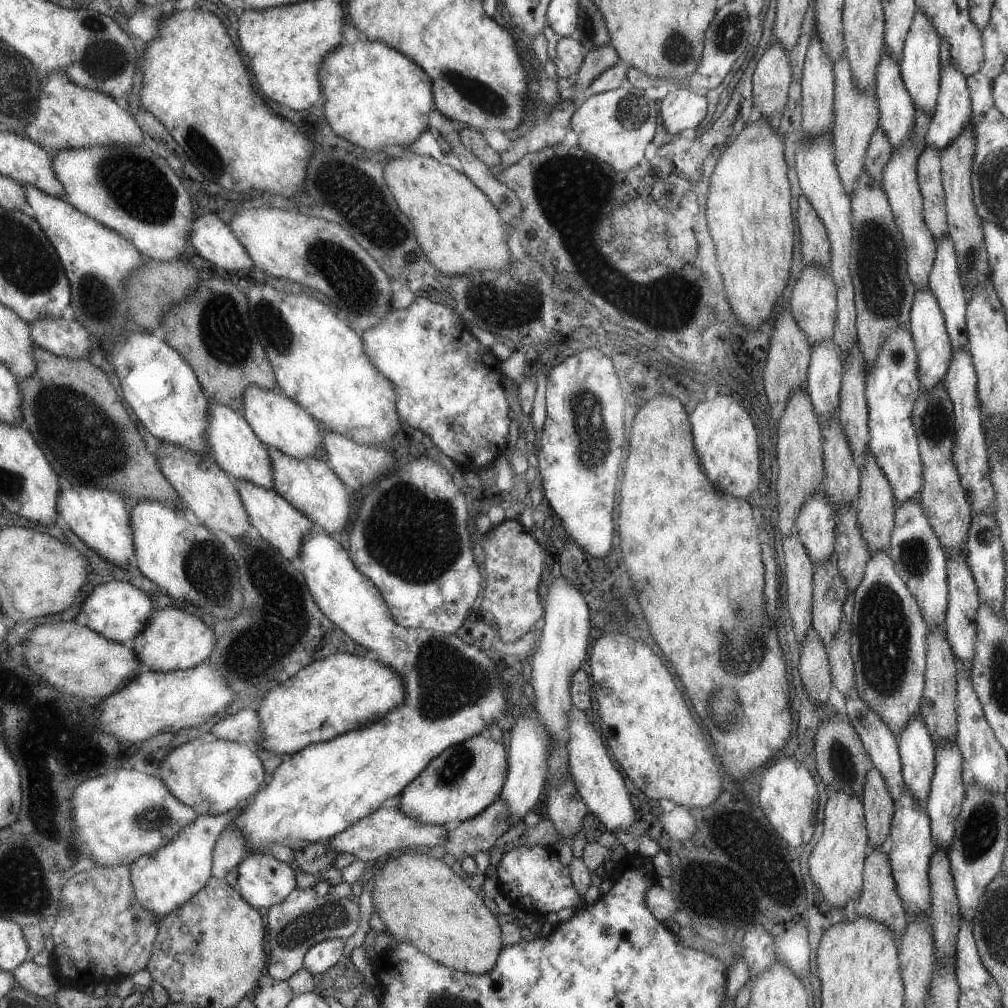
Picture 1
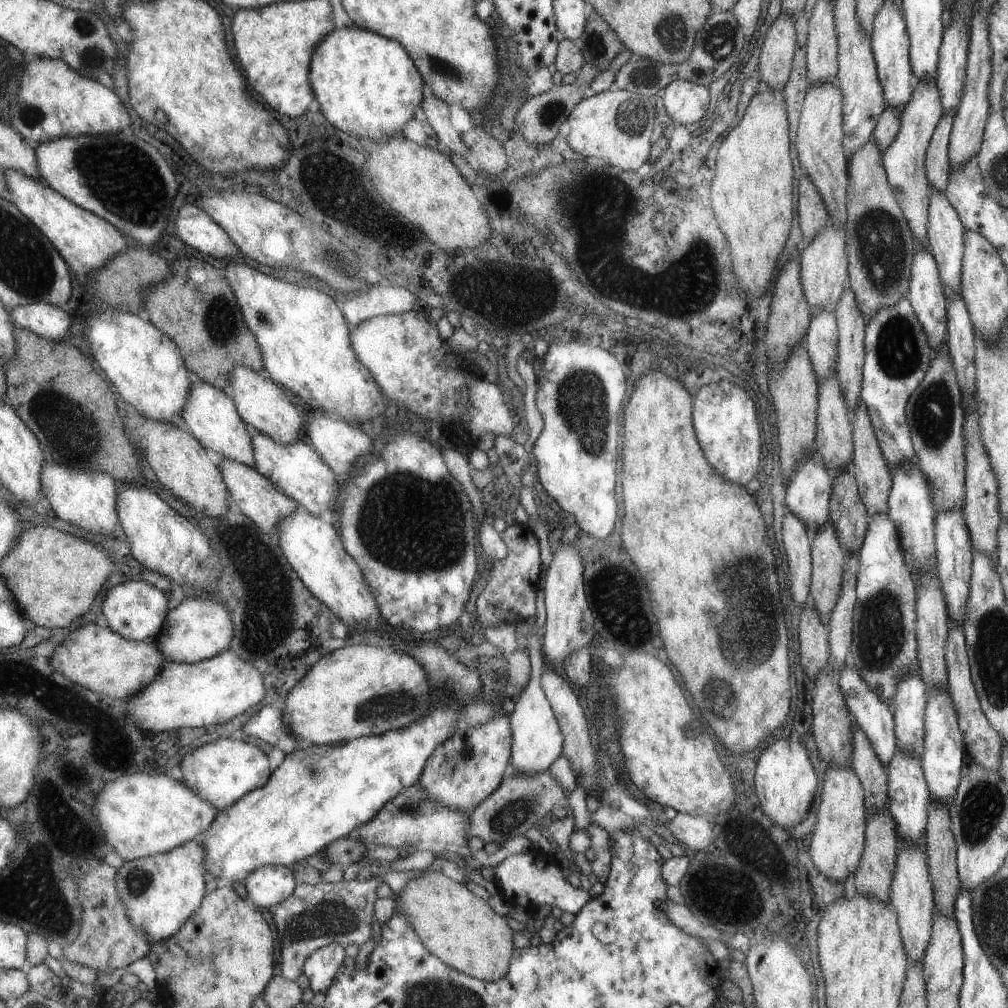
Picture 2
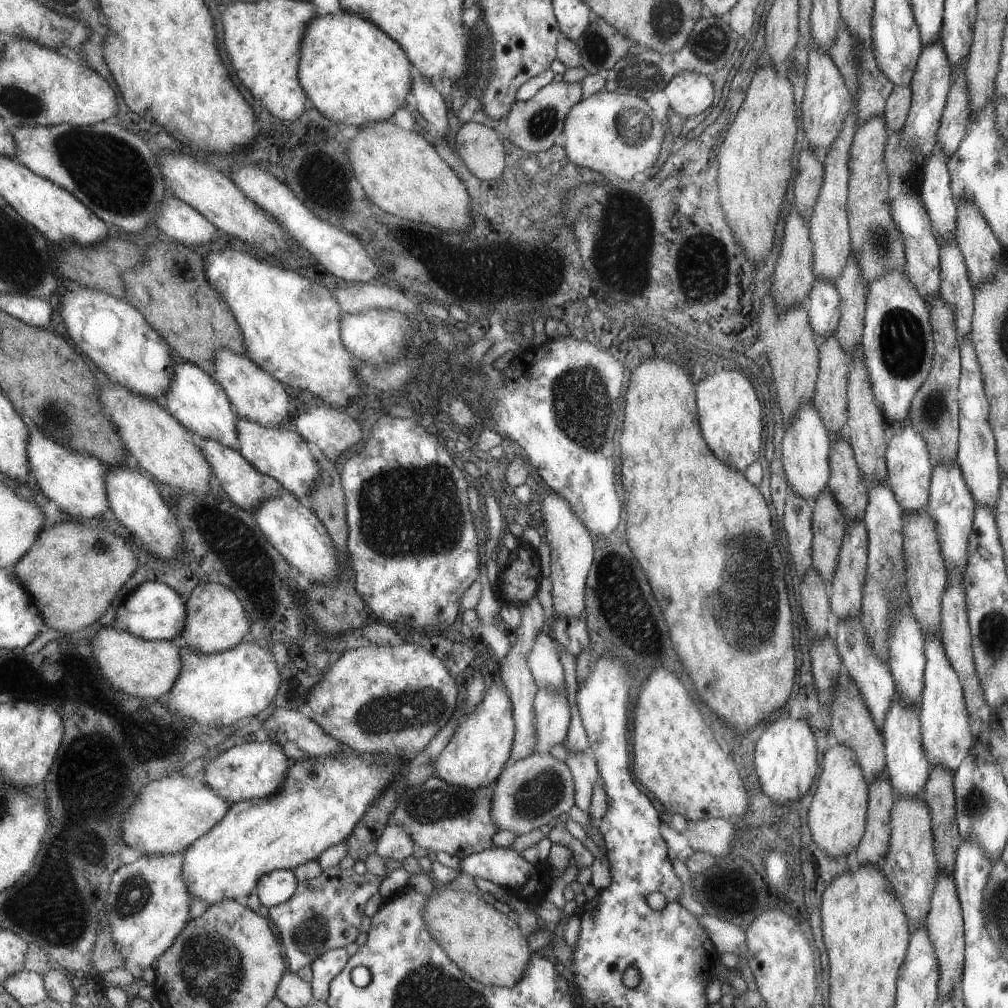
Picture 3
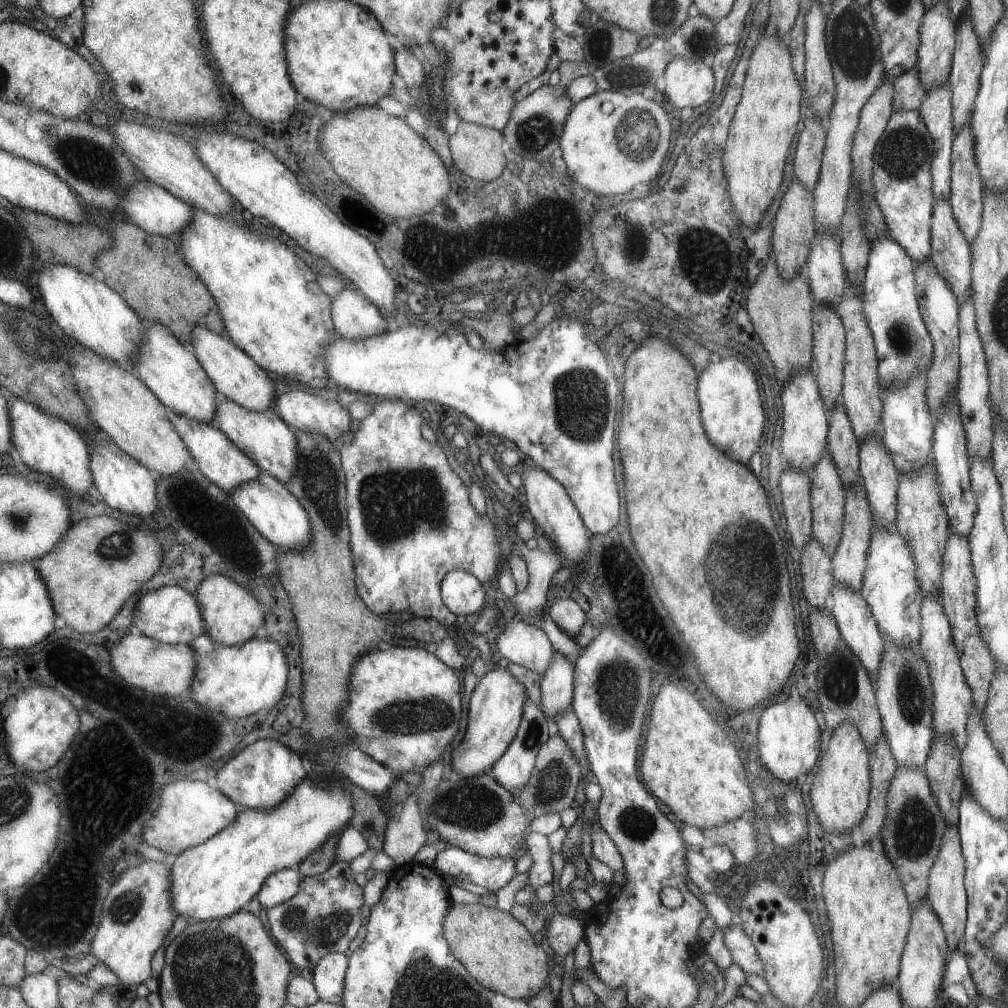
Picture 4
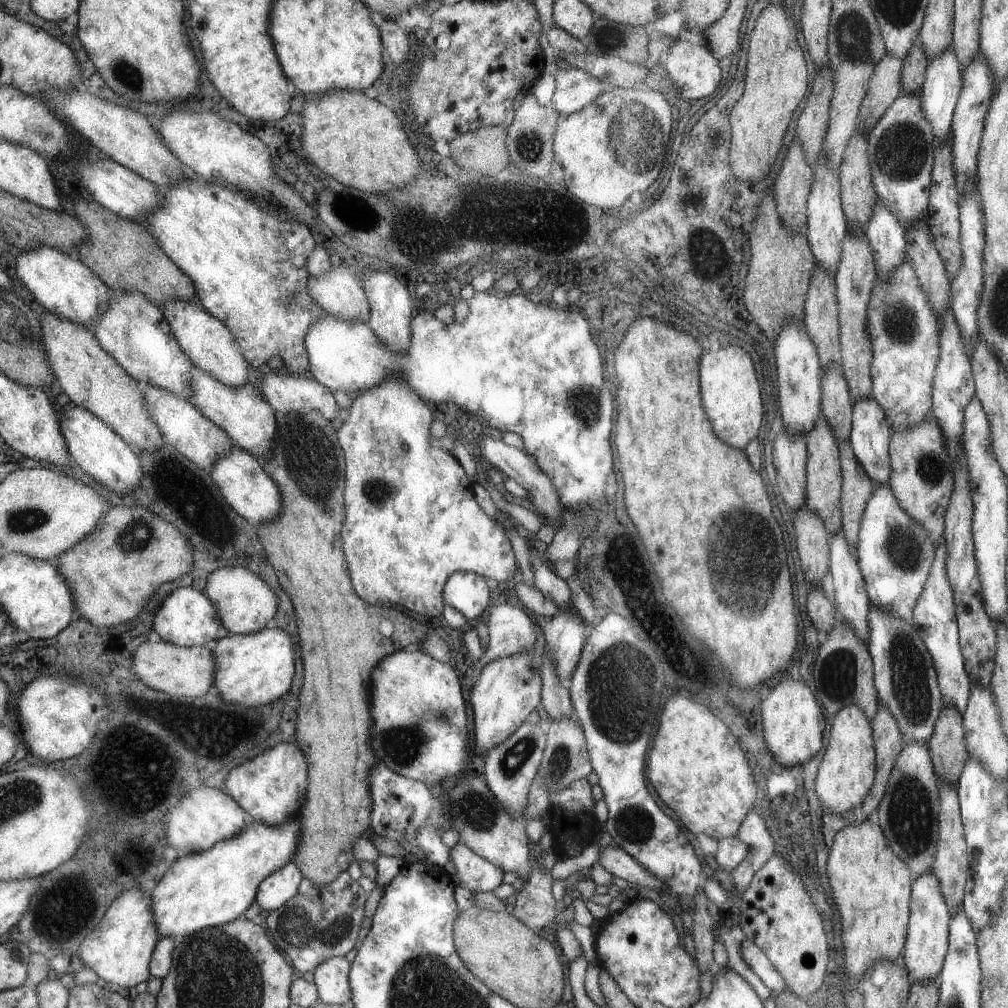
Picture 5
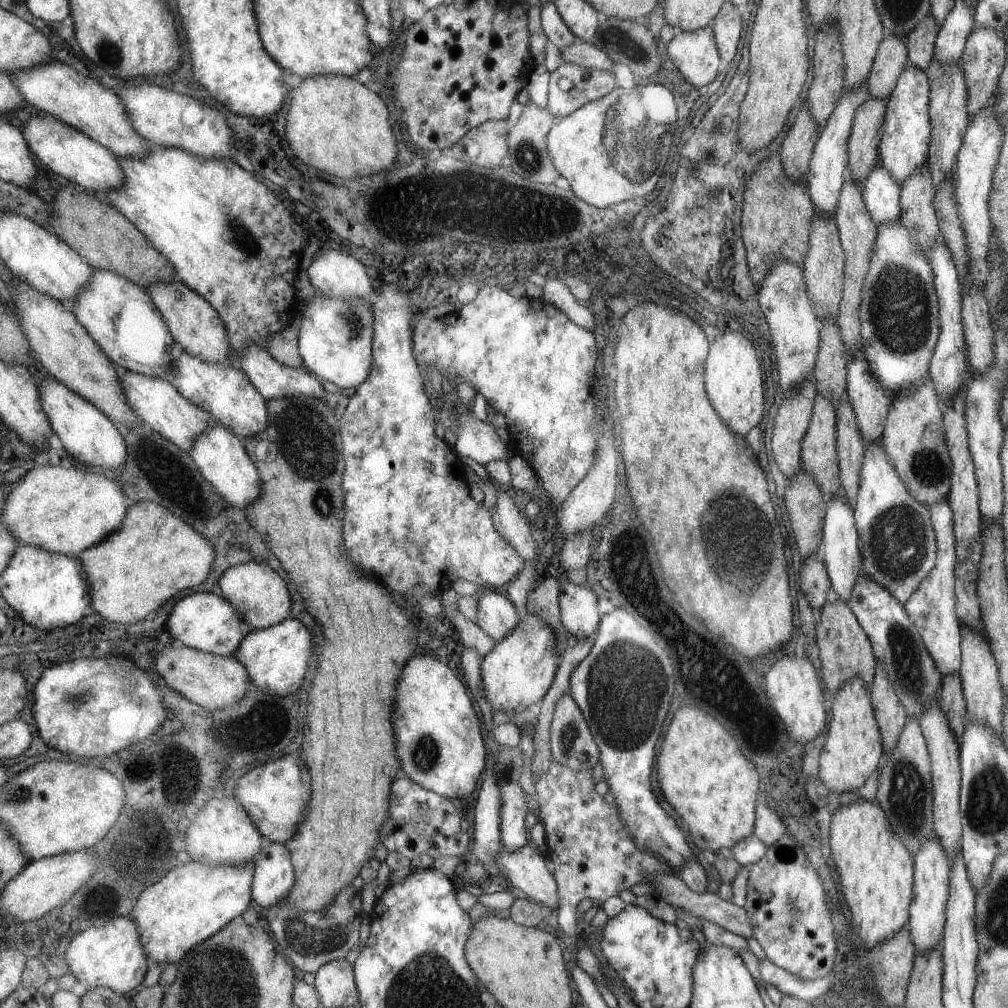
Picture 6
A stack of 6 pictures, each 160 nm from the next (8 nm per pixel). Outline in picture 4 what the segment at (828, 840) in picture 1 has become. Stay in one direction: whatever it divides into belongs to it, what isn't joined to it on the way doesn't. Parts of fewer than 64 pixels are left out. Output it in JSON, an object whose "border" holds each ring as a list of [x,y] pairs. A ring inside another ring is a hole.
{"border":[[[842,722],[837,725],[830,734],[830,738],[825,748],[825,753],[821,756],[819,767],[811,783],[811,814],[817,818],[816,824],[821,825],[823,830],[829,830],[831,834],[849,833],[860,824],[867,808],[867,794],[869,794],[869,771],[870,762],[867,762],[867,752],[865,752],[863,739],[853,723]]]}

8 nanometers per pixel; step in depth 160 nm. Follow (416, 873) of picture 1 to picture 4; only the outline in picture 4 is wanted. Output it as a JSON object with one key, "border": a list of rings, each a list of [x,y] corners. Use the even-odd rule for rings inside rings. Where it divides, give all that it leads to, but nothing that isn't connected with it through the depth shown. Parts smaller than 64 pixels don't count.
{"border":[[[451,902],[443,926],[444,937],[455,958],[481,986],[521,1000],[534,997],[547,984],[545,952],[533,942],[531,933],[511,918],[509,911],[487,908],[478,902],[472,905]]]}

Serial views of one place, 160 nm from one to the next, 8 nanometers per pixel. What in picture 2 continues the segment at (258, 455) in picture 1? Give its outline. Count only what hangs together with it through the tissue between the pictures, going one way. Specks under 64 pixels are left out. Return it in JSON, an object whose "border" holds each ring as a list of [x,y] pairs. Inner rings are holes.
{"border":[[[195,371],[189,372],[189,378],[193,381],[193,388],[185,402],[185,410],[181,412],[185,428],[215,457],[225,456],[255,467],[253,437],[249,434],[248,425],[241,416],[235,399],[225,389],[205,382]]]}

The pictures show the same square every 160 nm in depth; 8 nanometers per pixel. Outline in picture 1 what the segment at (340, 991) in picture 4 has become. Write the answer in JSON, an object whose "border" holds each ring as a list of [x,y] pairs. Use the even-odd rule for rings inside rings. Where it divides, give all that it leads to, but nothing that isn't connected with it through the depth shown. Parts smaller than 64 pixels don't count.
{"border":[[[325,939],[319,941],[306,954],[304,966],[307,967],[315,976],[327,973],[343,957],[344,941],[341,939]]]}

